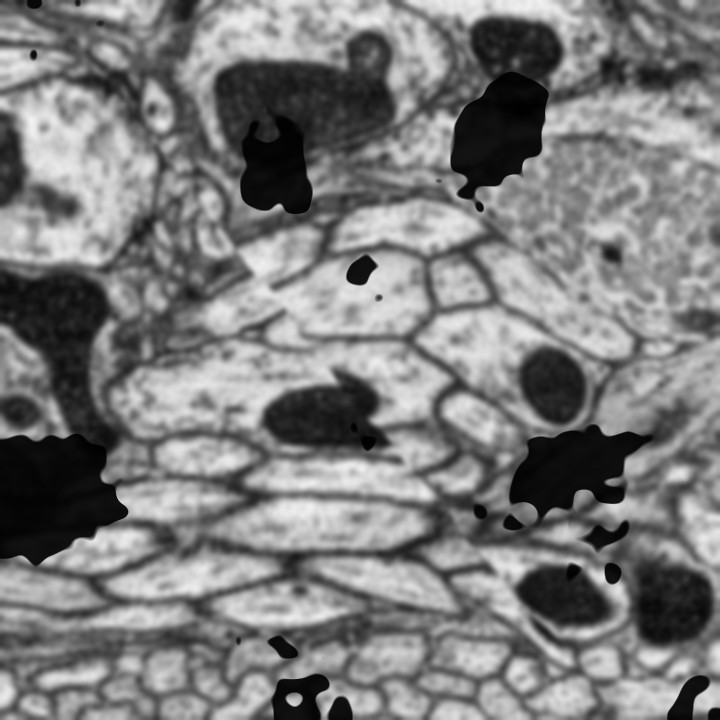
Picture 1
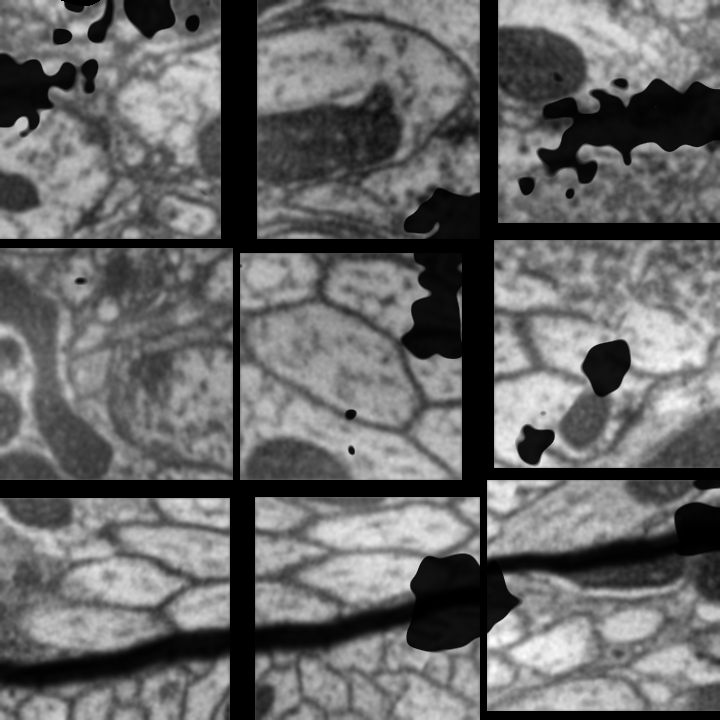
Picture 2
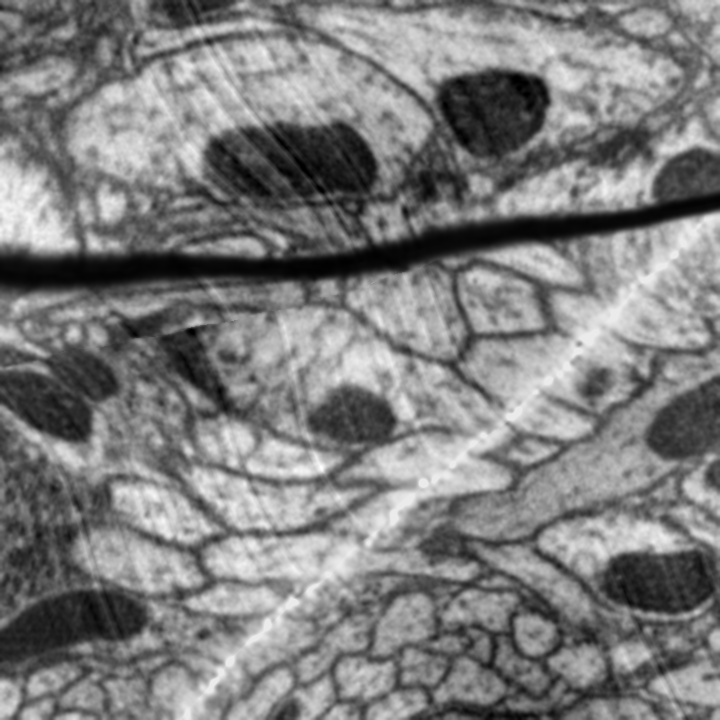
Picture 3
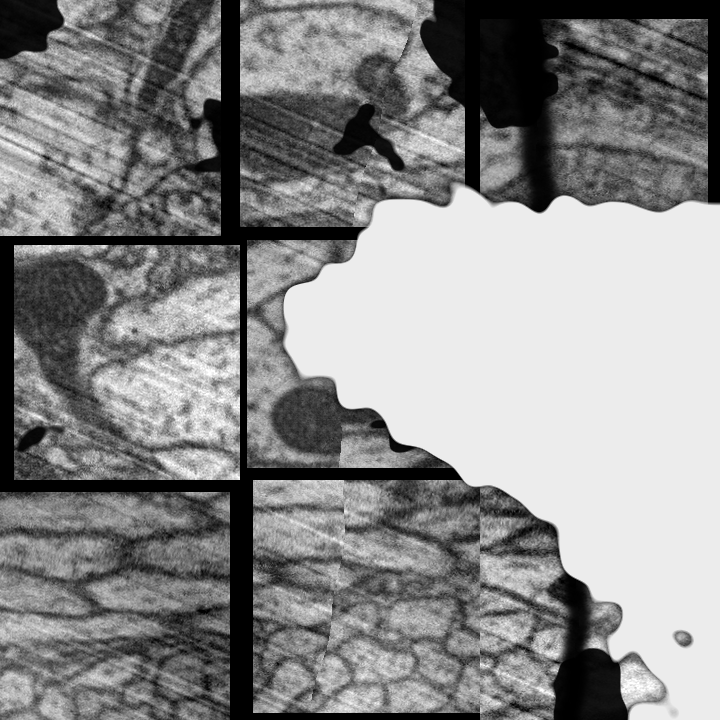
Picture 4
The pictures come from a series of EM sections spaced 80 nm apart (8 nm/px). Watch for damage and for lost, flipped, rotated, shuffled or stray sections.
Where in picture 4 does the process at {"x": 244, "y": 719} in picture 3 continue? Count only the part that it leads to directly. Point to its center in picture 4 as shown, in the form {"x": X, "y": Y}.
{"x": 291, "y": 679}

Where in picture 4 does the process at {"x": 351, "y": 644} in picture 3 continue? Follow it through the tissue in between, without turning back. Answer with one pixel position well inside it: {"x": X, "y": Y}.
{"x": 361, "y": 621}

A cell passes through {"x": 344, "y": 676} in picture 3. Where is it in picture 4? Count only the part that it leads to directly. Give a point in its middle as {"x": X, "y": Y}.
{"x": 373, "y": 665}

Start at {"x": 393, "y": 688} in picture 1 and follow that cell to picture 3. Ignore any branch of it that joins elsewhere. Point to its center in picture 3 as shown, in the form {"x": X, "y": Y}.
{"x": 419, "y": 668}

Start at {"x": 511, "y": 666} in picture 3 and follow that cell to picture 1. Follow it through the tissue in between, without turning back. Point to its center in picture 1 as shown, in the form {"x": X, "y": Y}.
{"x": 498, "y": 702}

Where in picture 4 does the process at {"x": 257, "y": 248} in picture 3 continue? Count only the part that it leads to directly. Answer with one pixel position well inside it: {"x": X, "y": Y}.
{"x": 188, "y": 210}

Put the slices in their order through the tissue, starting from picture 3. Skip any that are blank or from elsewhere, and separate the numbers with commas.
3, 2, 1, 4

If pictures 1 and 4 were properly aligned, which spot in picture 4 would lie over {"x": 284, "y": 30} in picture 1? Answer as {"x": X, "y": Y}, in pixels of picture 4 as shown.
{"x": 286, "y": 61}

